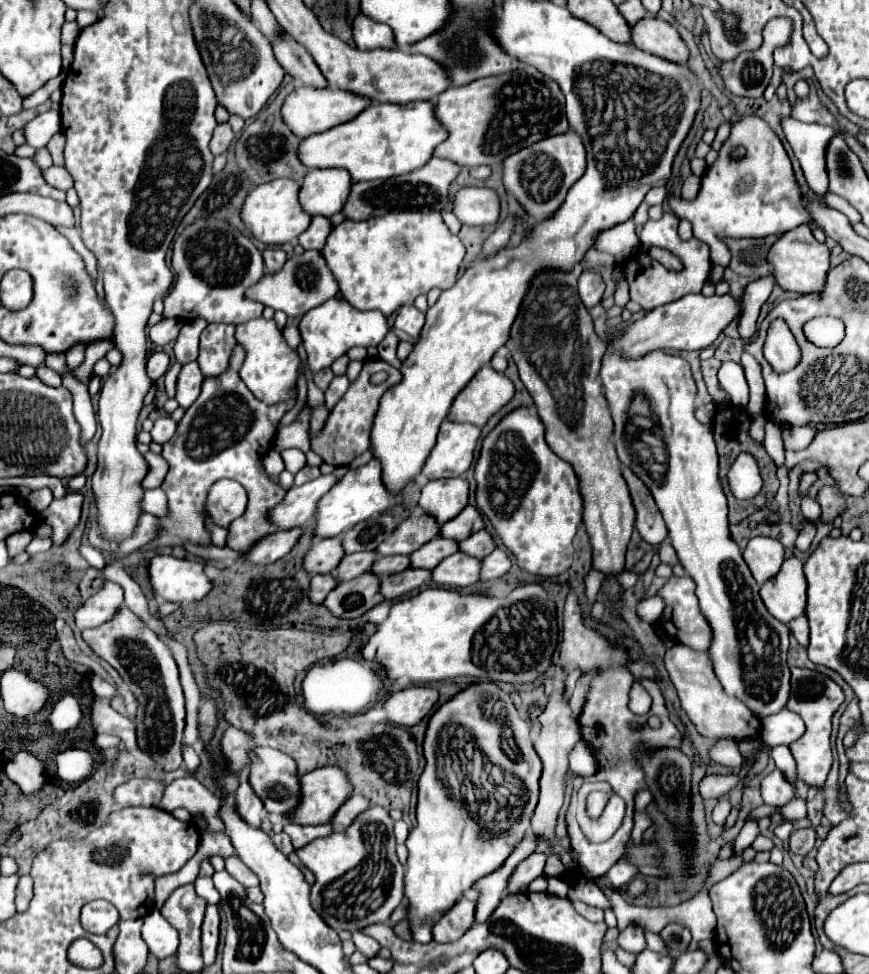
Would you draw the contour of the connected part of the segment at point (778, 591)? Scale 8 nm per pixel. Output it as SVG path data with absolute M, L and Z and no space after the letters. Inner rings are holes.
M797 557L785 559L779 573L761 585L761 599L773 617L799 617L807 605L807 583L803 575L803 563Z

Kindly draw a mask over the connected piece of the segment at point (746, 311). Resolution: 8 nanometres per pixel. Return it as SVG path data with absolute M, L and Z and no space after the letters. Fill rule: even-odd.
M773 275L765 279L757 279L749 283L741 295L741 315L739 315L739 335L743 341L749 341L757 327L757 317L761 313L761 305L771 295L771 289L775 285Z

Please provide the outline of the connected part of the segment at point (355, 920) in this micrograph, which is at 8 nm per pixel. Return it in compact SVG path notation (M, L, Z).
M371 805L359 813L343 833L319 837L295 851L301 863L315 875L311 905L335 931L357 931L365 925L385 923L403 901L403 865L395 855L393 819L387 809Z

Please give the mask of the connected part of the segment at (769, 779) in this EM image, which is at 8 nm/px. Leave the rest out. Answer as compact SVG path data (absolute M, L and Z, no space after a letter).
M777 769L761 781L761 793L763 793L763 801L777 809L795 799L793 785L789 781L785 781L783 773Z

